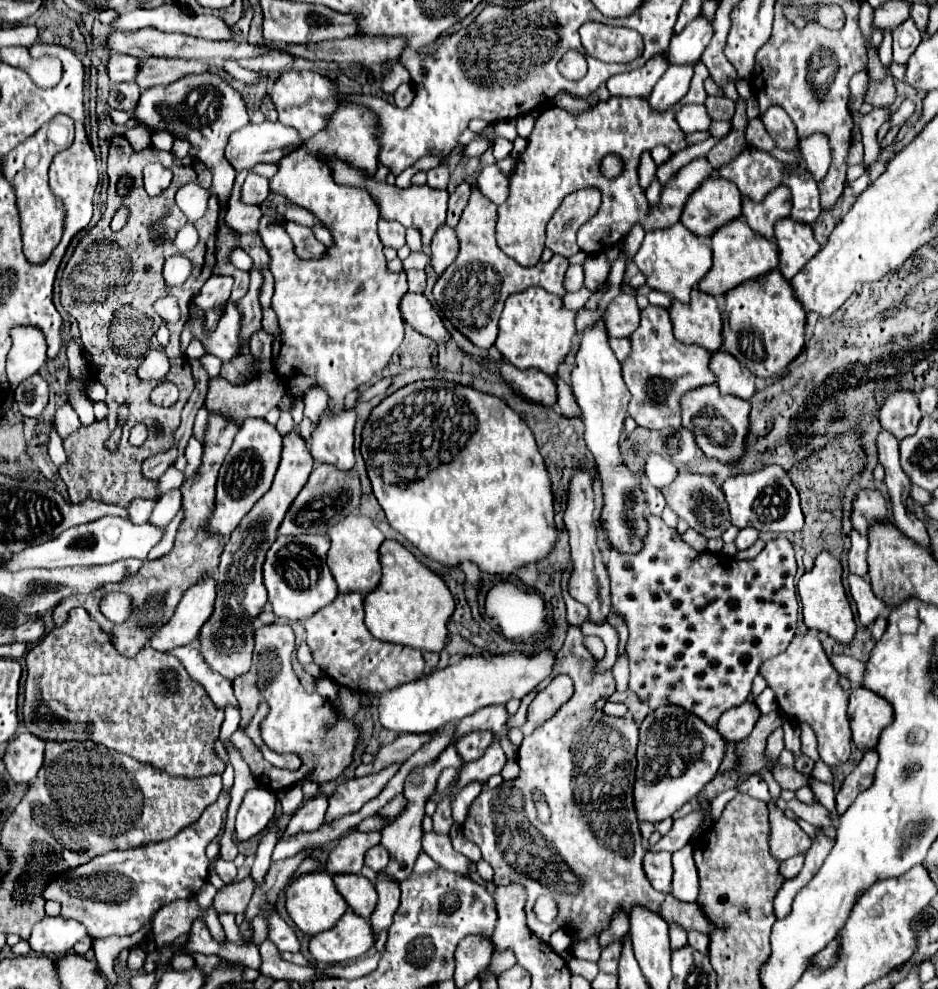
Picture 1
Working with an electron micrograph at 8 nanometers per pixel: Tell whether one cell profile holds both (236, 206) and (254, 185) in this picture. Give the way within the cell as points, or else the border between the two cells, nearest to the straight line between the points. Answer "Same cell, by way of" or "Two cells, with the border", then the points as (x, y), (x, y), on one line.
Two cells, with the border (248, 174), (241, 188), (242, 202), (244, 202), (244, 204), (260, 206)

